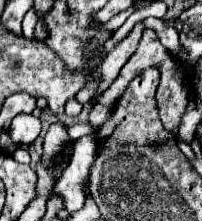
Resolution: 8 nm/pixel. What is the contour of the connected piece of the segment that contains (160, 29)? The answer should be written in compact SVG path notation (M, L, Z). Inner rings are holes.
M148 17L143 20L145 27L153 29L163 46L170 52L181 48L179 33L174 27L167 27L161 19Z

